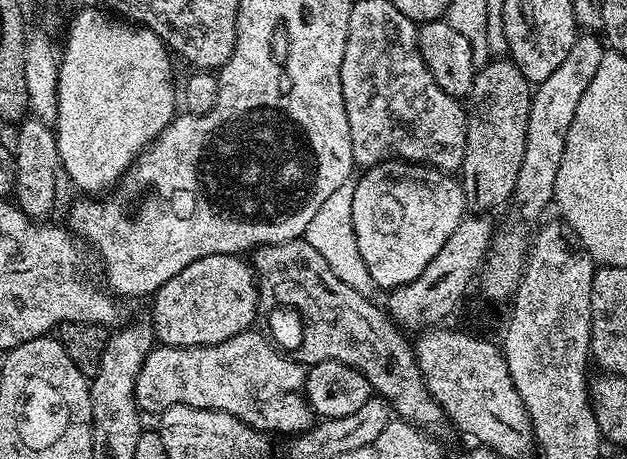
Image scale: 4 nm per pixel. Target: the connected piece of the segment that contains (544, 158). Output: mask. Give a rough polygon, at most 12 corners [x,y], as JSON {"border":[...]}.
{"border":[[580,34],[534,88],[514,206],[552,206],[573,113],[605,50]]}

